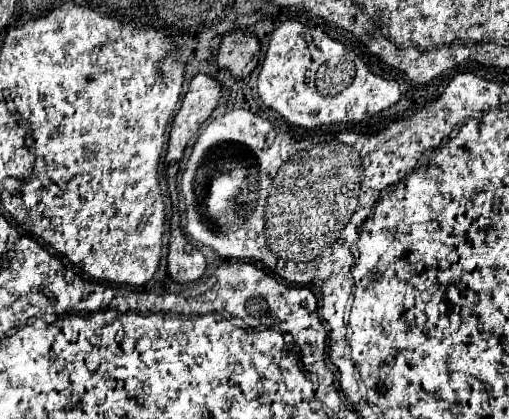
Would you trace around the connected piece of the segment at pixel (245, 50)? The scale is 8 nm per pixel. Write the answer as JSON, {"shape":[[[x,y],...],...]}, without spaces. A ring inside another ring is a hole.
{"shape":[[[235,28],[223,36],[217,54],[217,64],[229,70],[237,80],[243,80],[255,70],[255,66],[259,64],[259,56],[261,56],[259,40],[253,34]]]}

